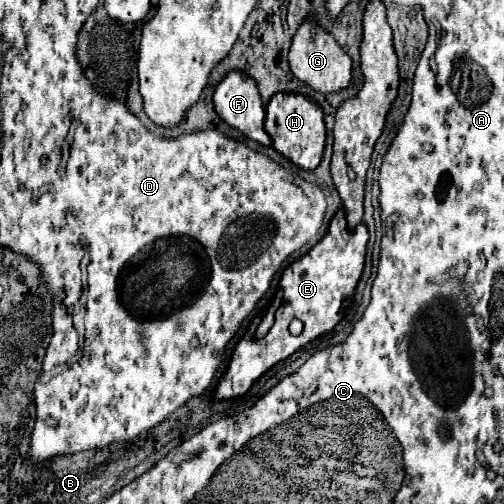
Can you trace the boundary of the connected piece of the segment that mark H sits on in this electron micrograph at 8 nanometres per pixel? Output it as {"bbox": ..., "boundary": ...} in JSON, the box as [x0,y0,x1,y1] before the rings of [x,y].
{"bbox":[266,94,326,170],"boundary":[[[274,94],[268,108],[266,108],[266,132],[272,138],[272,146],[292,160],[302,170],[314,170],[324,154],[326,144],[326,126],[324,126],[324,114],[318,104],[304,96],[296,94]]]}

